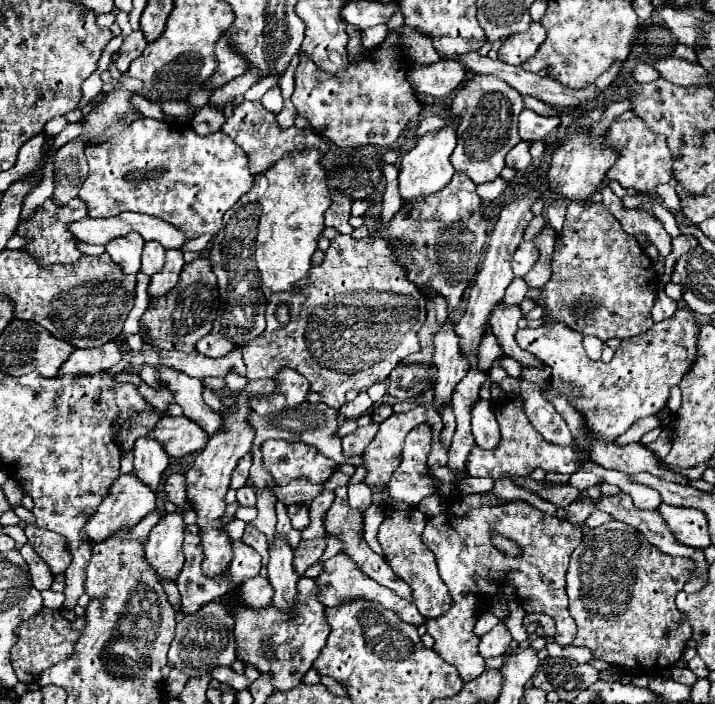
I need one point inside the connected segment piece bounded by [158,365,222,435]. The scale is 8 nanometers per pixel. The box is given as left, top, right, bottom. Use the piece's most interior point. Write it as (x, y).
(187, 391)

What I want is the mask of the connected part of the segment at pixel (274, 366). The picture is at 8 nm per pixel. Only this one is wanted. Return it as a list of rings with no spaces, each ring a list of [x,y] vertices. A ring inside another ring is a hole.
[[[338,235],[336,239],[332,239],[330,243],[330,249],[326,251],[324,255],[324,261],[320,265],[314,265],[312,267],[312,283],[308,283],[308,287],[304,291],[300,291],[300,295],[272,295],[272,299],[268,299],[268,311],[266,311],[266,331],[264,335],[260,335],[258,339],[246,343],[242,347],[242,355],[244,355],[244,363],[248,367],[248,379],[264,379],[264,377],[276,377],[282,369],[292,369],[292,371],[298,371],[300,375],[304,375],[308,381],[310,381],[310,389],[320,393],[322,395],[322,401],[328,405],[328,407],[334,407],[334,409],[340,409],[344,405],[344,395],[346,391],[354,389],[354,391],[366,391],[370,385],[374,383],[382,383],[388,379],[390,371],[402,361],[406,359],[410,353],[416,353],[420,351],[420,339],[418,339],[418,331],[420,327],[424,325],[424,319],[426,319],[426,301],[422,299],[418,287],[408,279],[406,275],[406,269],[398,263],[396,259],[396,253],[392,253],[392,247],[390,243],[386,243],[384,239],[380,237],[374,237],[374,235],[368,235],[364,239],[354,239],[352,235]],[[280,303],[288,303],[288,309],[290,309],[290,321],[288,325],[280,325],[278,319],[276,319],[276,309]]]

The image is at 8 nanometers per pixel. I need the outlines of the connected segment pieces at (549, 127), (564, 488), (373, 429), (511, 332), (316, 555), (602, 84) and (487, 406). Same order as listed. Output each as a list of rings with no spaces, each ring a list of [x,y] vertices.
[[[522,109],[520,113],[520,137],[528,141],[546,139],[560,125],[560,117],[544,117],[530,109]]]
[[[528,477],[514,479],[514,483],[530,489],[530,491],[536,491],[538,495],[542,495],[546,501],[554,503],[556,507],[568,507],[572,503],[572,499],[576,499],[576,495],[580,495],[578,489],[574,489],[572,485],[542,485],[542,483],[530,481]]]
[[[370,423],[368,427],[358,427],[354,433],[346,435],[342,439],[342,453],[346,459],[364,453],[364,449],[368,447],[368,443],[374,439],[374,435],[378,433],[380,425],[378,423]]]
[[[498,303],[494,307],[494,311],[490,313],[488,325],[490,325],[492,333],[496,335],[504,355],[516,359],[522,367],[544,367],[544,363],[540,359],[536,359],[532,353],[518,347],[518,343],[516,343],[516,323],[520,319],[522,319],[520,305]]]
[[[312,539],[308,543],[300,541],[298,549],[294,551],[294,563],[292,563],[294,565],[294,571],[300,577],[304,577],[306,575],[306,569],[322,557],[324,549],[326,549],[326,539]]]
[[[616,61],[616,63],[613,63],[610,69],[598,77],[594,82],[596,89],[602,92],[606,87],[608,87],[617,77],[621,67],[621,62]]]
[[[478,399],[472,405],[470,415],[472,415],[472,433],[474,433],[476,443],[484,449],[496,447],[496,441],[500,441],[500,431],[498,431],[498,423],[494,417],[492,401]]]

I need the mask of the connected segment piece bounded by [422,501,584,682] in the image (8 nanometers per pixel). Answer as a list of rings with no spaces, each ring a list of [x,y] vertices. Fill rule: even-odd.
[[[514,501],[504,507],[474,507],[468,509],[466,515],[456,515],[452,513],[452,509],[446,509],[428,519],[422,537],[428,549],[436,555],[440,577],[448,585],[454,605],[448,615],[426,619],[424,625],[436,641],[434,649],[446,662],[458,669],[462,681],[472,681],[486,671],[484,657],[478,653],[480,637],[474,633],[474,625],[478,617],[488,609],[490,597],[480,593],[480,587],[474,581],[476,575],[484,577],[488,583],[512,587],[526,613],[538,611],[550,615],[558,627],[554,637],[556,643],[570,645],[574,641],[578,627],[568,613],[566,571],[568,559],[572,551],[580,545],[582,535],[584,533],[580,525],[572,525],[564,519],[546,515],[526,501]],[[488,527],[496,527],[496,531],[508,535],[510,539],[516,539],[516,543],[524,547],[524,555],[520,555],[520,559],[510,559],[504,553],[496,551],[496,547],[492,547],[488,539]]]

